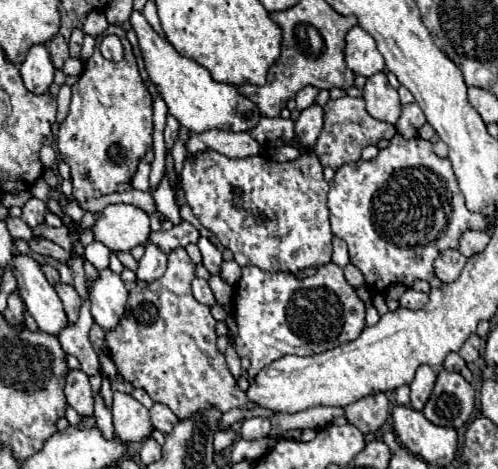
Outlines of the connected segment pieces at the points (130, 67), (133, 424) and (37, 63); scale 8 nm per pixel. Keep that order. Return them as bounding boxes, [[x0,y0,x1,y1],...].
[[57,26,153,202],[111,392,153,444],[19,44,53,96]]

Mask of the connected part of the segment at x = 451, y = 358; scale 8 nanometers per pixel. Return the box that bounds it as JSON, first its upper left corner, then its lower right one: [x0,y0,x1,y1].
[443,352,465,372]

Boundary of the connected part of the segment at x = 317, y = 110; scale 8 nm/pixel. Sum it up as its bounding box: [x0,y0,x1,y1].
[295,104,325,148]

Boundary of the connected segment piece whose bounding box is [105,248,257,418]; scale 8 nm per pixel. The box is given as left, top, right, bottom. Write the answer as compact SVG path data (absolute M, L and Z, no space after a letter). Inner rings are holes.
M185 248L169 252L167 272L159 280L135 282L129 292L125 316L113 330L105 332L105 348L123 382L143 388L153 402L169 406L177 418L189 418L193 412L205 410L211 404L221 412L231 408L255 410L257 404L245 400L245 392L239 390L227 370L225 356L217 350L215 318L209 306L193 298L193 278L195 266Z

